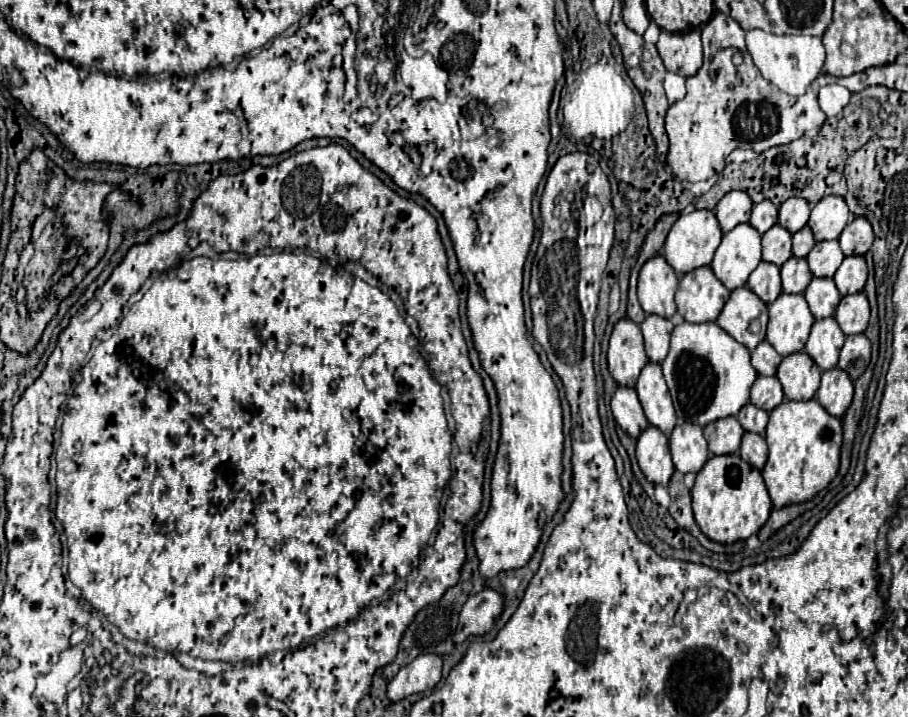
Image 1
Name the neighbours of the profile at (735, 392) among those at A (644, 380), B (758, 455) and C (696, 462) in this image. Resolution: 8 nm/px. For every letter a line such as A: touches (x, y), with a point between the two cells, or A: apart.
A: touches (669, 392)
B: apart
C: touches (691, 423)

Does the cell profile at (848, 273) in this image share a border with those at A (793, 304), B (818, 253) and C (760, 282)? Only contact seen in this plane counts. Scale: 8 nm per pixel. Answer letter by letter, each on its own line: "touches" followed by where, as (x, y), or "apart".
A: apart
B: touches (838, 266)
C: apart

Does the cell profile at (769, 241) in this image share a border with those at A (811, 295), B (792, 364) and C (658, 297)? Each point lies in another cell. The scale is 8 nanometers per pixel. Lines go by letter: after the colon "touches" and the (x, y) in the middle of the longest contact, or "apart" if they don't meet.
A: apart
B: apart
C: apart

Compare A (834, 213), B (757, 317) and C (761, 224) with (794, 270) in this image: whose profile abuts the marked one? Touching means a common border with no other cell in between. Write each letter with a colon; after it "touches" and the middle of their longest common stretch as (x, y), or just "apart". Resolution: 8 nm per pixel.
A: apart
B: apart
C: apart

